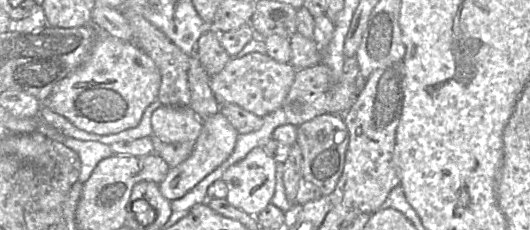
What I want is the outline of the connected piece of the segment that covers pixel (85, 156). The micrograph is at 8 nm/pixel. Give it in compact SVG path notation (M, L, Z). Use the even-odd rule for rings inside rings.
M67 137L62 144L74 150L80 157L81 169L77 181L81 183L89 179L101 160L113 155L109 145L96 141L82 141Z

